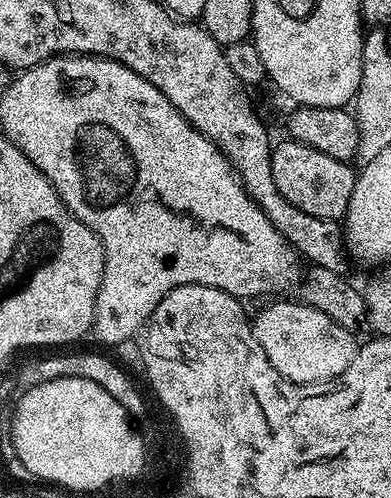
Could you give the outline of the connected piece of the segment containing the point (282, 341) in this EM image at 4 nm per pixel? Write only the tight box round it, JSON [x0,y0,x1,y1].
[251,301,359,383]

